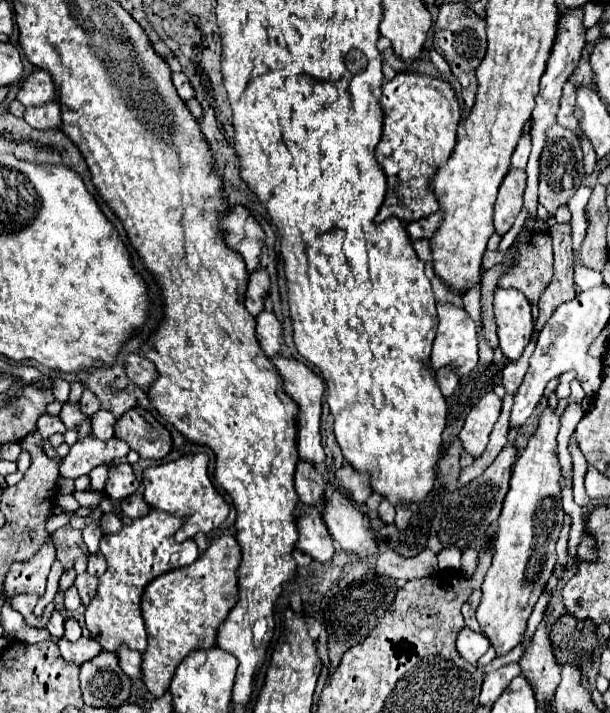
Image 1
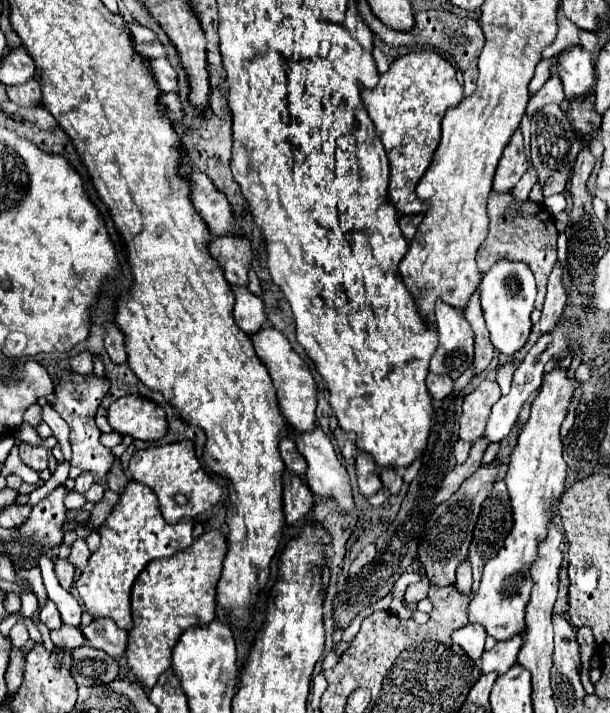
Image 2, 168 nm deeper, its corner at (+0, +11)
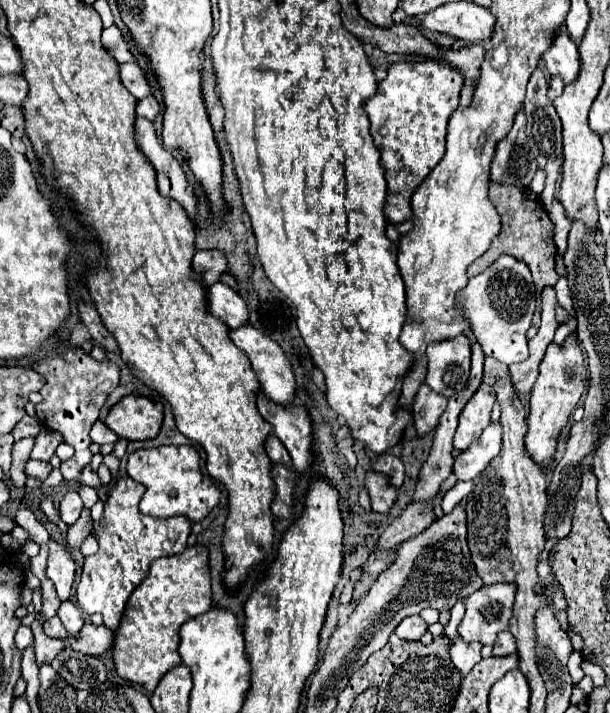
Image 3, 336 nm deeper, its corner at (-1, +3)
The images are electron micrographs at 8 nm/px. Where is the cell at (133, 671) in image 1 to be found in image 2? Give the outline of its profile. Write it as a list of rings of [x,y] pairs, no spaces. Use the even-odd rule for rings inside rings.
[[[101,618],[101,620],[93,620],[89,626],[81,626],[81,630],[85,632],[85,638],[89,640],[89,644],[93,648],[105,650],[109,656],[113,658],[121,658],[125,656],[125,648],[127,648],[127,632],[117,628],[117,624],[109,618]]]

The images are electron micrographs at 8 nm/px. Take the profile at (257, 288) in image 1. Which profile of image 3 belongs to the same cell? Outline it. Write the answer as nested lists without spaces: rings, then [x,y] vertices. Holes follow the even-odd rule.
[[[198,250],[192,258],[192,270],[202,276],[206,286],[210,286],[226,272],[226,258],[220,250]]]

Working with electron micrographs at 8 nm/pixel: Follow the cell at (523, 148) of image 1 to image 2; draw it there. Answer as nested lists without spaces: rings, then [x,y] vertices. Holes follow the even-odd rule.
[[[551,74],[551,78],[543,84],[543,88],[537,90],[537,92],[531,96],[531,100],[529,100],[529,104],[527,104],[527,116],[533,118],[535,112],[541,110],[543,106],[553,104],[553,102],[555,102],[555,104],[561,104],[563,100],[565,100],[565,96],[563,96],[561,80],[559,80],[557,74]]]

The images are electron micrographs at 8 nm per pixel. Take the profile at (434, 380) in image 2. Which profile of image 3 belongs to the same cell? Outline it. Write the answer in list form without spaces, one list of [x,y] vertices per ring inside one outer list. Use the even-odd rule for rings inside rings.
[[[422,384],[412,404],[412,420],[418,436],[426,436],[438,426],[442,412],[446,410],[448,398],[438,396],[428,384]]]

